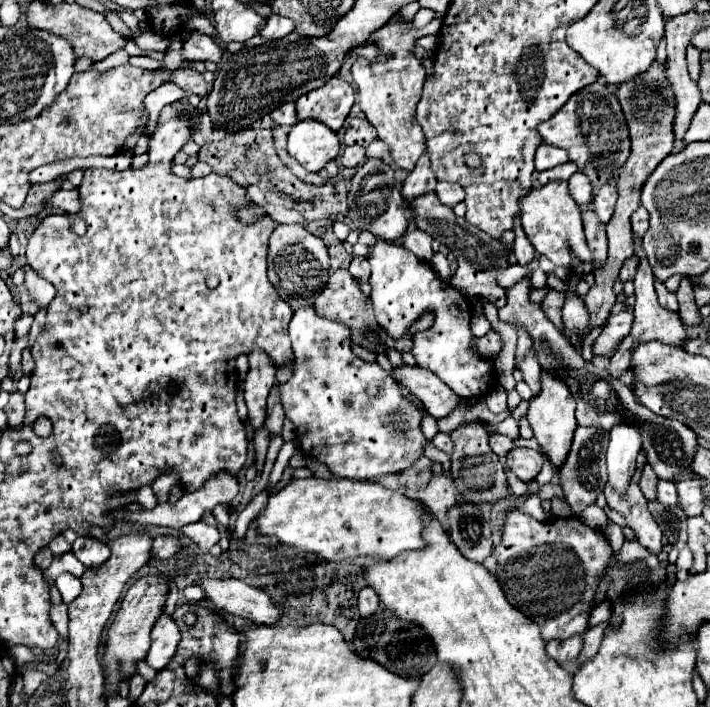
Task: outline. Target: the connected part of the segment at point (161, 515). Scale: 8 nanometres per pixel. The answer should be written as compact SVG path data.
M220 472L216 476L212 476L202 488L194 490L194 492L184 492L182 498L178 502L166 502L166 504L158 504L152 510L138 510L138 512L128 512L126 514L126 522L138 524L138 526L168 526L172 530L182 530L182 526L198 522L202 518L204 512L210 512L216 504L228 504L234 500L234 496L238 494L238 480L236 476L228 474L228 472Z

